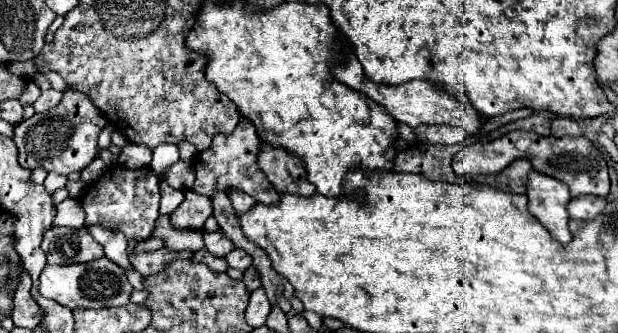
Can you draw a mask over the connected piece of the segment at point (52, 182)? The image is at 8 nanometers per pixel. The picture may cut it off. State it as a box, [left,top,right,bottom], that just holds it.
[43,173,67,193]

